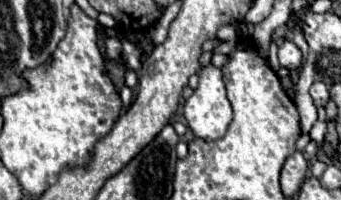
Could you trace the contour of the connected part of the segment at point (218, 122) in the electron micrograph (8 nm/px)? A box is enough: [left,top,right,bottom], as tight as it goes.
[184,63,232,141]

